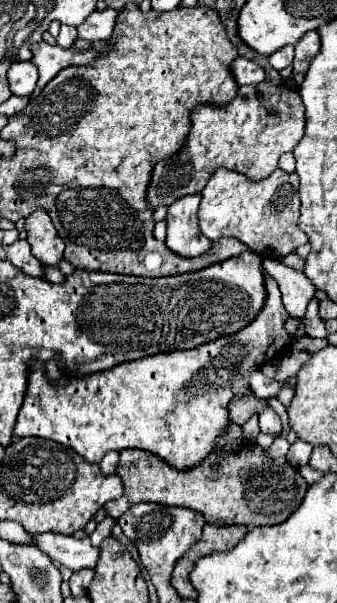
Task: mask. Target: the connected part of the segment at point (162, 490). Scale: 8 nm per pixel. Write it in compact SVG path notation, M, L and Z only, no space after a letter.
M256 443L244 445L236 455L220 459L214 451L200 465L178 471L162 461L158 455L144 449L120 451L120 463L116 473L124 483L124 495L108 501L104 507L110 517L122 517L132 505L142 501L154 501L162 505L176 505L194 509L204 515L212 525L278 525L286 521L302 503L308 483L298 469L288 467L284 457L270 459Z

